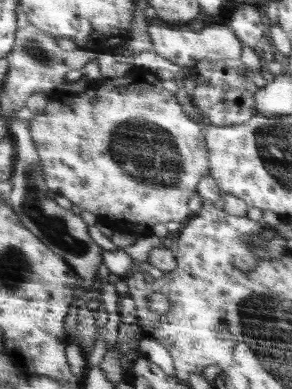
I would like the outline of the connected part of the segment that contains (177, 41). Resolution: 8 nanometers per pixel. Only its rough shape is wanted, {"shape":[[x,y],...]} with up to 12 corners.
{"shape":[[147,19],[153,50],[182,68],[239,61],[229,24],[199,31]]}

